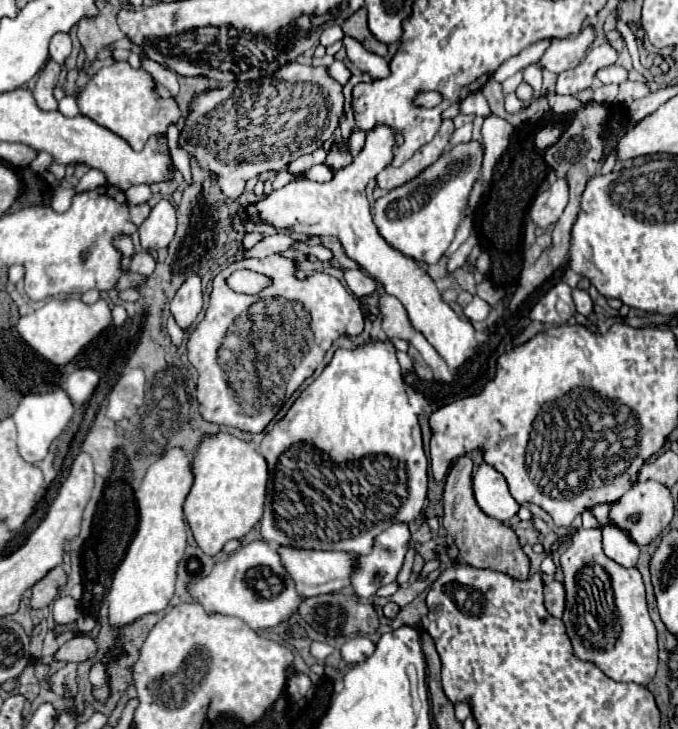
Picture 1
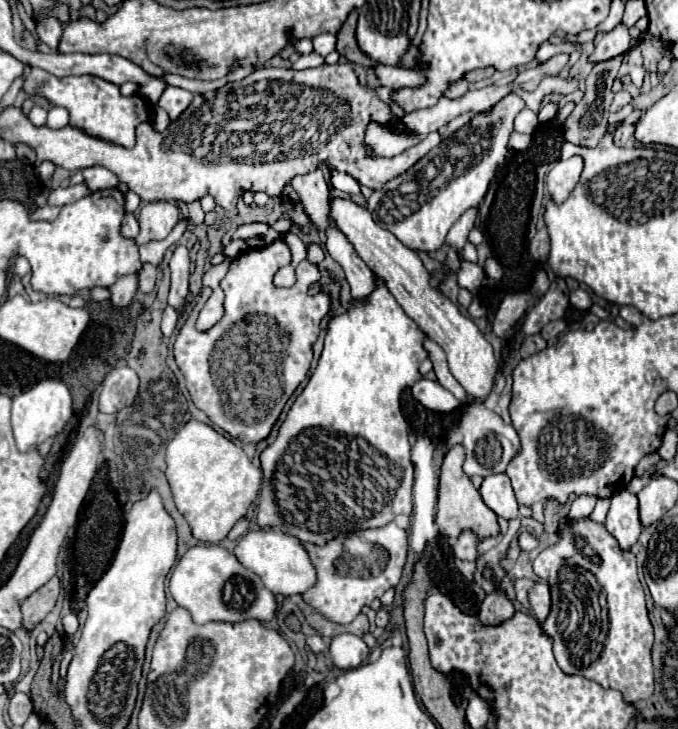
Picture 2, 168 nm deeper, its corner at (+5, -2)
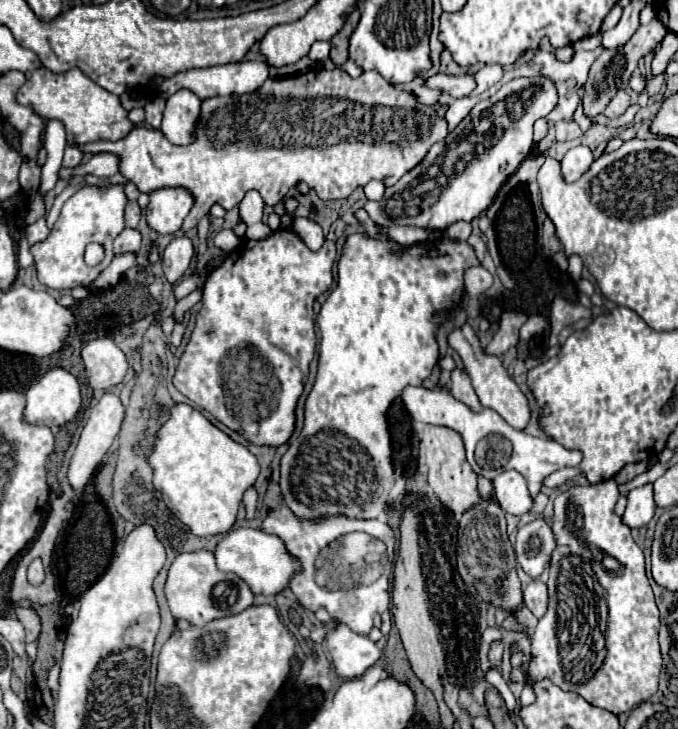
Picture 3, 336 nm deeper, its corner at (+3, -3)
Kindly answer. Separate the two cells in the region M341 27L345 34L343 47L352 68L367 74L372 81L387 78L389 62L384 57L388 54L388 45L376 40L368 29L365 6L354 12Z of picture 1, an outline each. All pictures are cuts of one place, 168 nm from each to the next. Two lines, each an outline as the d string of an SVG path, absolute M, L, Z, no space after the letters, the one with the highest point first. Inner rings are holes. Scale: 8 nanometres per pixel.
M365 6L359 8L357 12L354 12L348 20L344 21L341 27L345 36L350 36L350 38L354 38L360 42L367 52L371 52L381 57L386 57L386 54L388 54L388 45L382 44L382 42L376 40L376 37L374 37L372 32L368 29Z
M350 36L343 38L343 44L354 70L367 74L372 81L387 78L389 75L389 62L384 57L367 52L360 42L350 38Z

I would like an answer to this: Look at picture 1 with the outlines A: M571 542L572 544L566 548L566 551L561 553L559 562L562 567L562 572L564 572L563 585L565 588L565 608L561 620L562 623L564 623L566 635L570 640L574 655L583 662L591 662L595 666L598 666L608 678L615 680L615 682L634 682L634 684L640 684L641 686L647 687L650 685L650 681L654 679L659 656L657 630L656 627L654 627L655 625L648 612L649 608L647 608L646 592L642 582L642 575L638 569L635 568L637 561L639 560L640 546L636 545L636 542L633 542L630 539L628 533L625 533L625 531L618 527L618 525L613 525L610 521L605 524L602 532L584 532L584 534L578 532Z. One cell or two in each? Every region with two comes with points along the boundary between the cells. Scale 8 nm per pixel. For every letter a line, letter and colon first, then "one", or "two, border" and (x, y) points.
A: two, border (602, 532), (603, 551), (625, 567), (634, 567)

